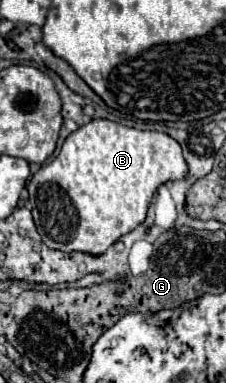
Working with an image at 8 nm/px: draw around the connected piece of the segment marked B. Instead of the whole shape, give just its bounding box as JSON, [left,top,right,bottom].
[27,119,187,255]

